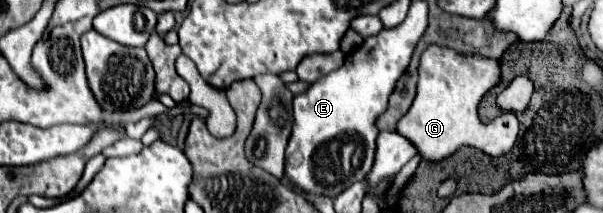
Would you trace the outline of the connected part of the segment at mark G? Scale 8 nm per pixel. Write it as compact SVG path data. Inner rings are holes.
M428 46L420 58L418 74L418 94L412 108L396 124L396 132L414 144L422 160L436 164L452 156L460 146L474 146L490 156L504 156L512 150L518 132L492 132L476 114L476 102L498 82L500 68L496 60L460 56L450 48Z

